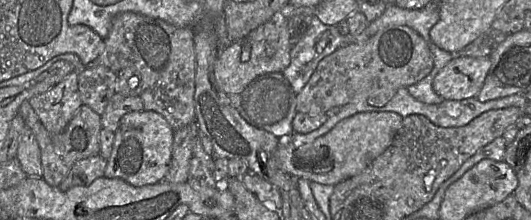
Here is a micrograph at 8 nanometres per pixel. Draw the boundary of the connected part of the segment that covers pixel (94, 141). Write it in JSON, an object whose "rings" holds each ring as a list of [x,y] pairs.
{"rings":[[[26,100],[21,104],[18,114],[23,118],[26,126],[30,128],[35,135],[41,151],[42,178],[52,187],[59,187],[77,161],[100,154],[100,131],[102,129],[101,115],[84,104],[82,104],[76,112],[67,127],[58,134],[50,133],[44,127],[29,100]]]}

